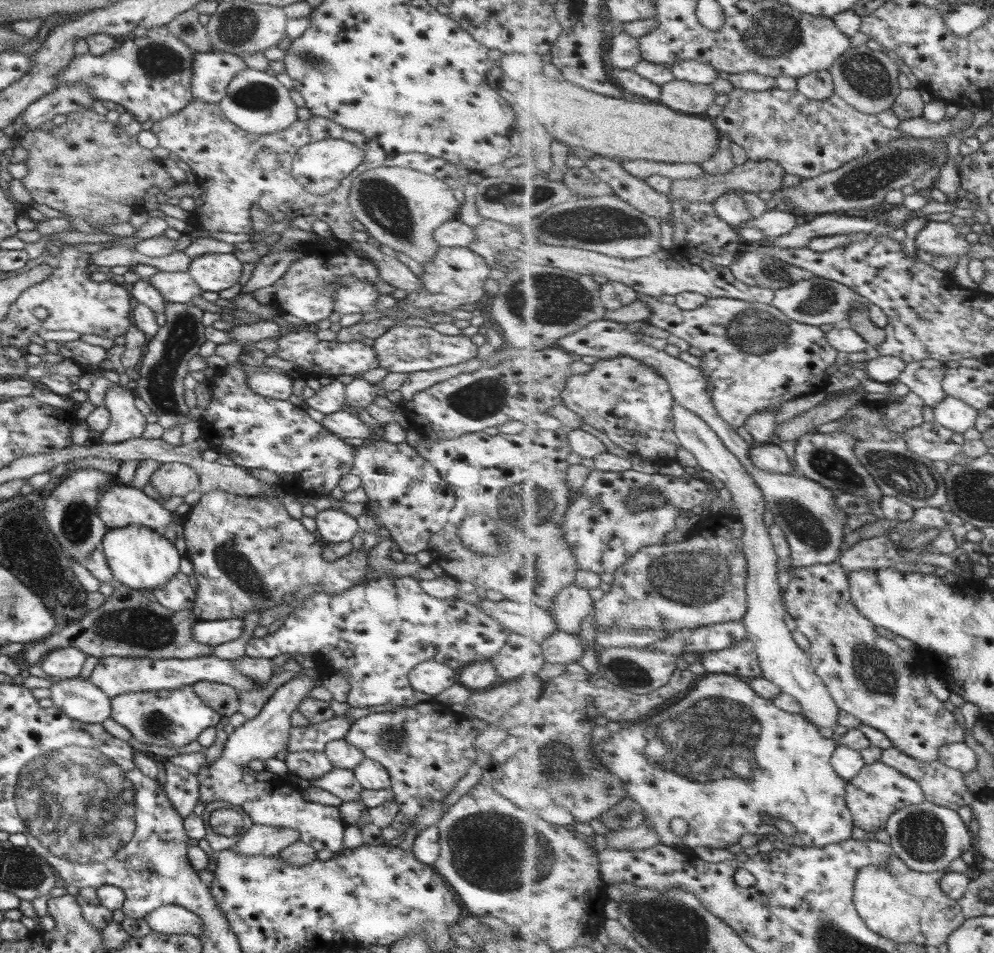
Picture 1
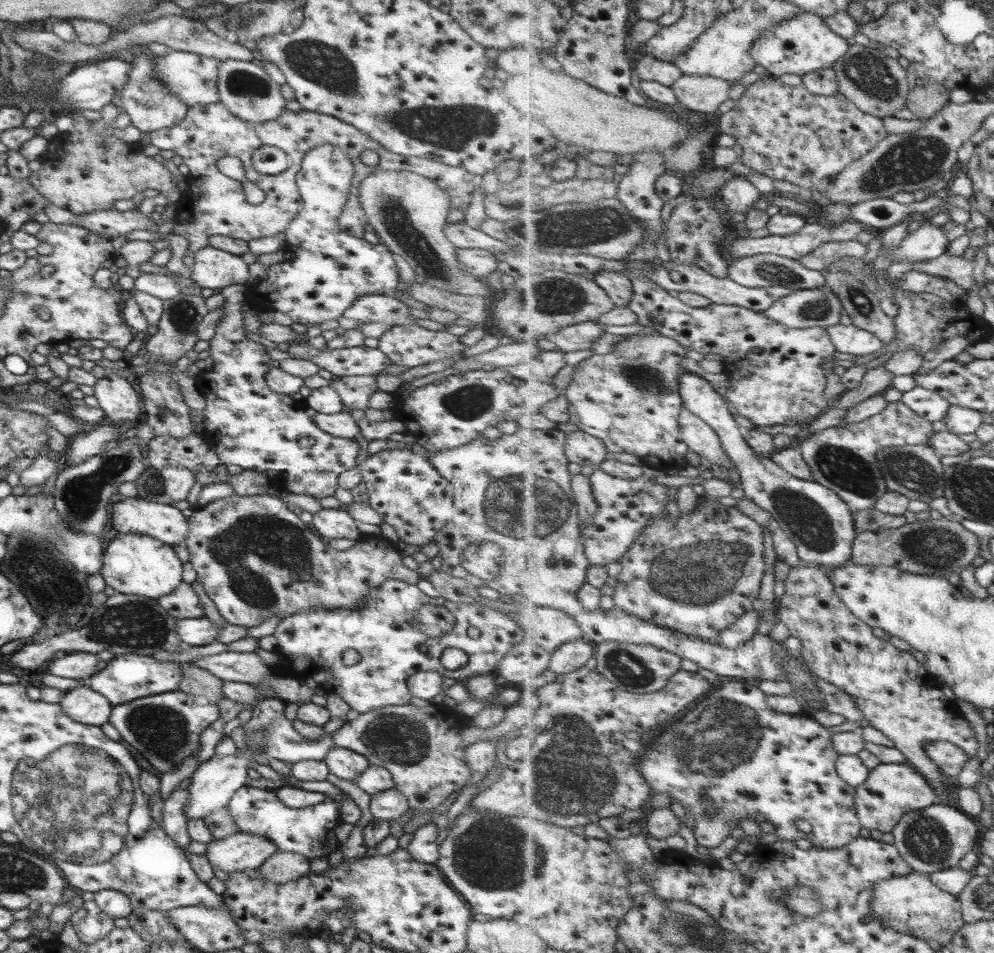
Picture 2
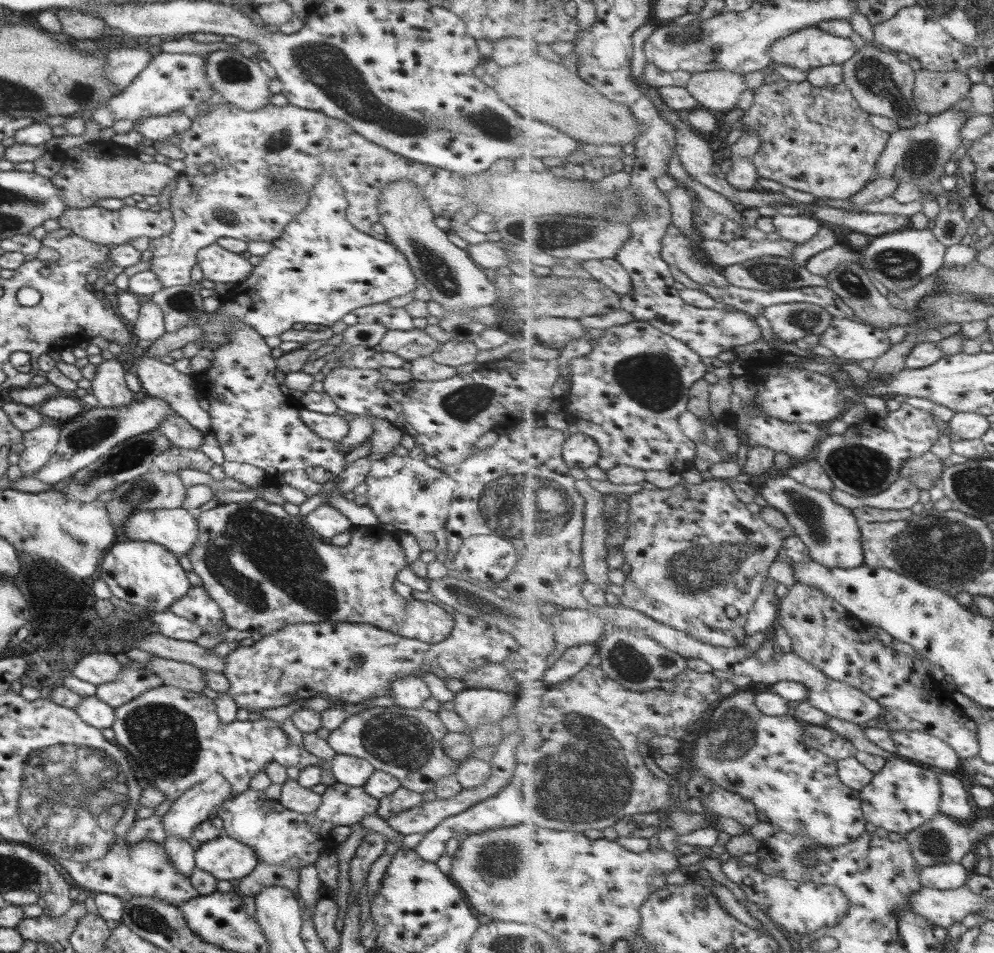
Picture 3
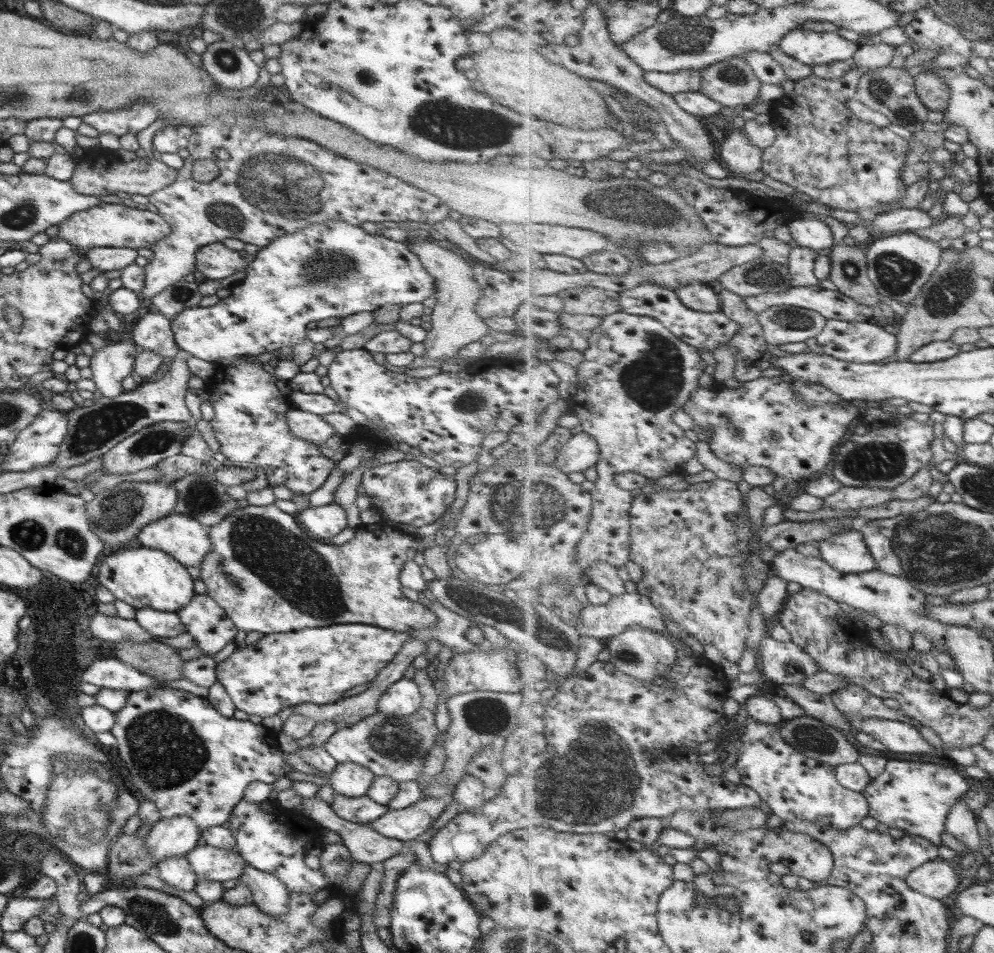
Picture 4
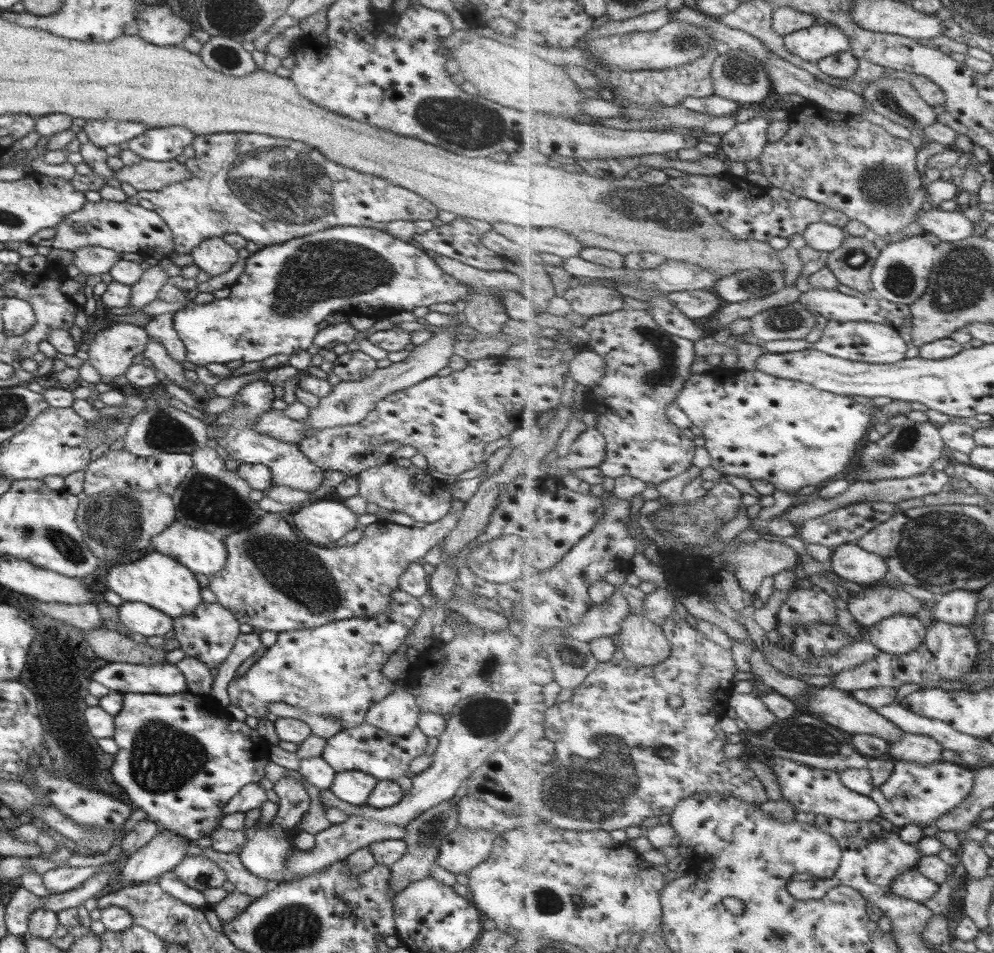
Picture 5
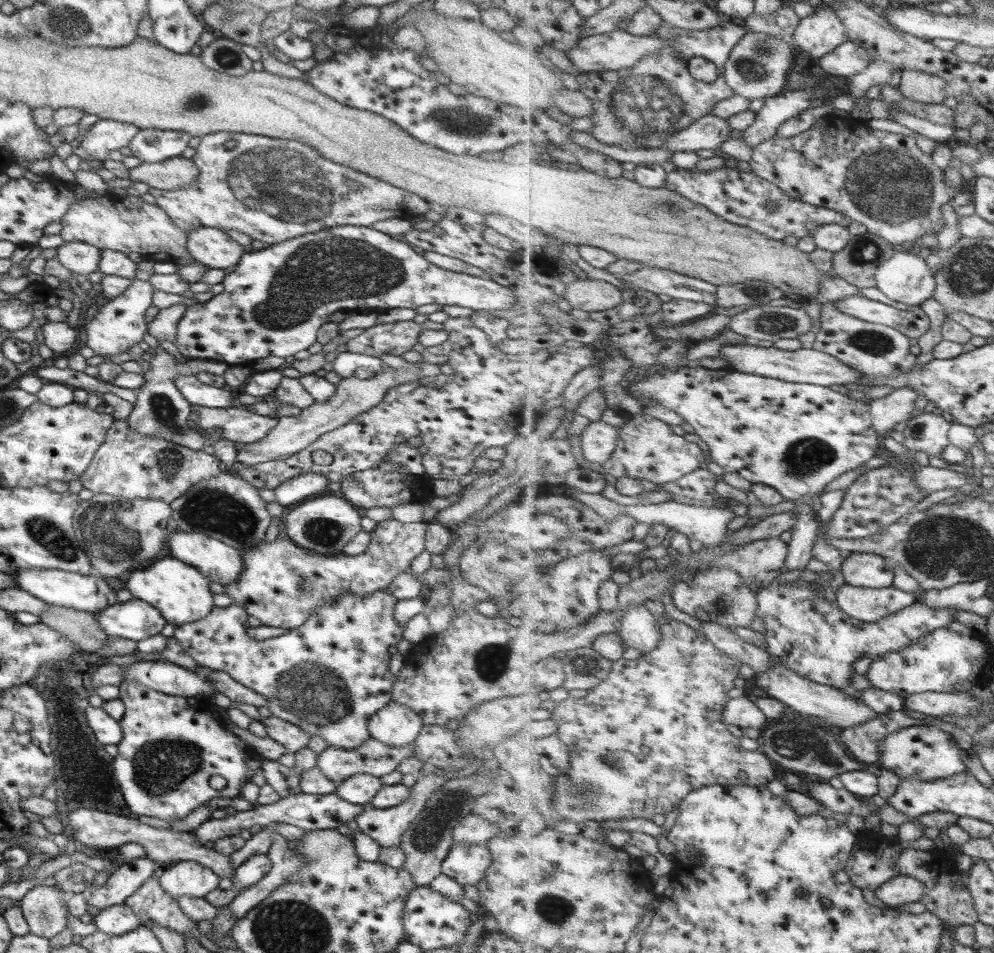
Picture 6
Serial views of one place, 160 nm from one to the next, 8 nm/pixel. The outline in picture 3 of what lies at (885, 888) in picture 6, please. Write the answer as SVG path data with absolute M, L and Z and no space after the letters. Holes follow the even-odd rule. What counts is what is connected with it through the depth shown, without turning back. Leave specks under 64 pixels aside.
M945 863L922 867L922 886L943 890L965 887L972 870L965 869L960 863Z

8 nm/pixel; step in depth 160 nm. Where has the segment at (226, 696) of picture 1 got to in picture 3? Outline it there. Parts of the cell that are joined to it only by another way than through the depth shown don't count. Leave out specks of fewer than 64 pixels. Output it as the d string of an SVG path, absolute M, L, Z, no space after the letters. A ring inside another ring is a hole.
M155 655L144 663L151 674L157 676L165 686L198 693L206 687L203 673L191 664L167 660Z

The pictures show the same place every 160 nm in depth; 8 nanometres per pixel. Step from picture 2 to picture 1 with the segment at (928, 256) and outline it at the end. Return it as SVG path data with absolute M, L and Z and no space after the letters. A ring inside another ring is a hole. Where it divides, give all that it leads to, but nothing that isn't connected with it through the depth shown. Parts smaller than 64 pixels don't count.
M929 221L923 230L916 232L915 239L919 249L932 255L958 256L958 258L967 252L969 245L973 244L948 221Z

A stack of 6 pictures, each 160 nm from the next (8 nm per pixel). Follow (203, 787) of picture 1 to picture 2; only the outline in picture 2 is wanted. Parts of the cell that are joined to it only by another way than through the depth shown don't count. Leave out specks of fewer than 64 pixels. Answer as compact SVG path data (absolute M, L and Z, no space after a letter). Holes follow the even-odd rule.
M244 784L231 795L227 812L233 818L239 833L264 836L274 844L277 852L296 852L311 860L321 856L327 858L340 848L335 839L335 827L341 823L340 814L336 803L330 797L306 808L293 809L281 804L273 791Z

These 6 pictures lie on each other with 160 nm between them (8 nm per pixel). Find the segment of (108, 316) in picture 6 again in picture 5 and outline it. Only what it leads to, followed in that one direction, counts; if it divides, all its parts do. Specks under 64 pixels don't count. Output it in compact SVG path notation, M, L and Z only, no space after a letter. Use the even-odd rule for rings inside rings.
M151 265L142 272L139 280L130 286L129 302L127 308L143 308L151 300L157 298L157 293L161 288L162 282L169 276L158 265ZM115 322L89 339L86 359L101 376L101 382L113 388L111 378L125 372L131 358L144 351L147 341L143 327Z

